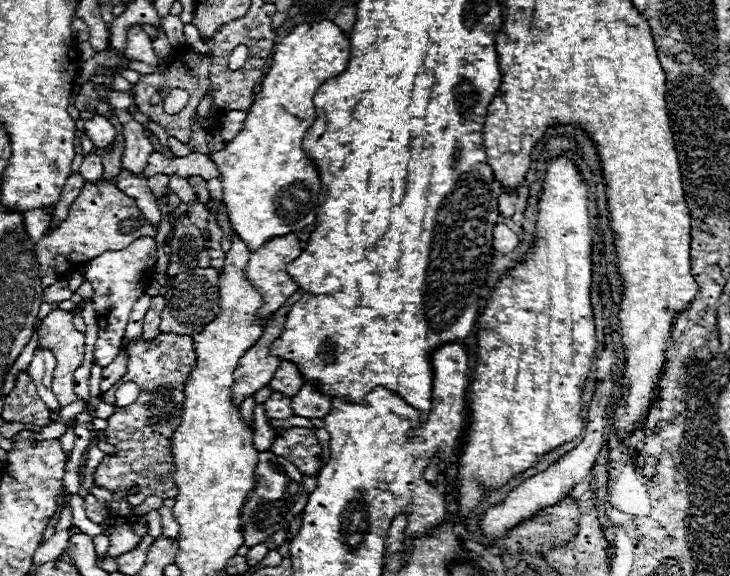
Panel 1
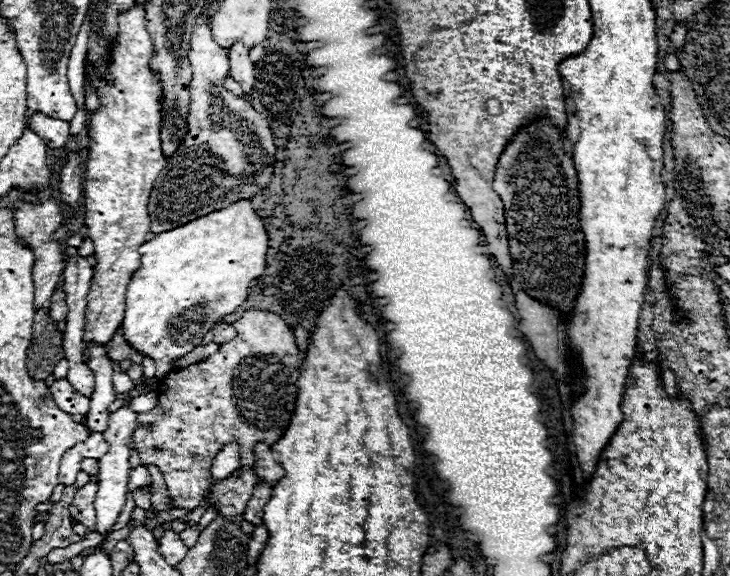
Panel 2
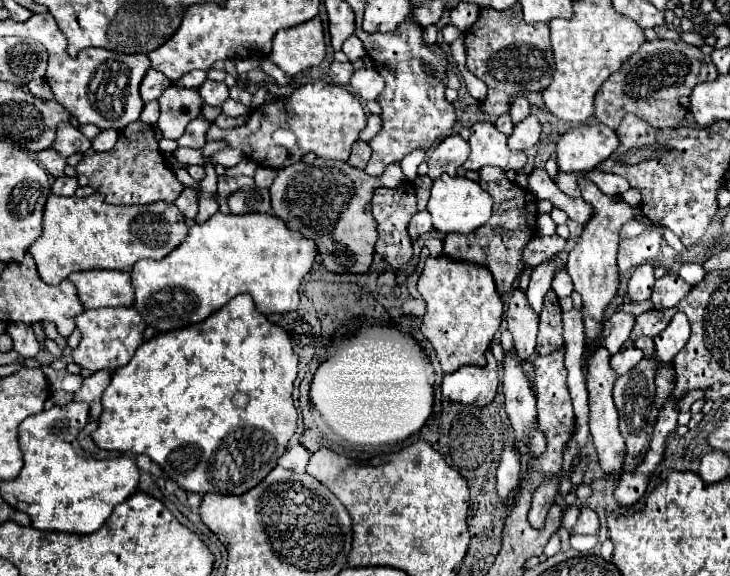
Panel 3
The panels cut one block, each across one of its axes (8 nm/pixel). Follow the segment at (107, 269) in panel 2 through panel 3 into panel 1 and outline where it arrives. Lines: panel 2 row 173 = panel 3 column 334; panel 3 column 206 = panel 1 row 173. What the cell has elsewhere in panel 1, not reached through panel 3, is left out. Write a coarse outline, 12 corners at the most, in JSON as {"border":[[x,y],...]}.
{"border":[[114,109],[122,122],[126,148],[122,168],[140,174],[154,146],[140,122]]}

